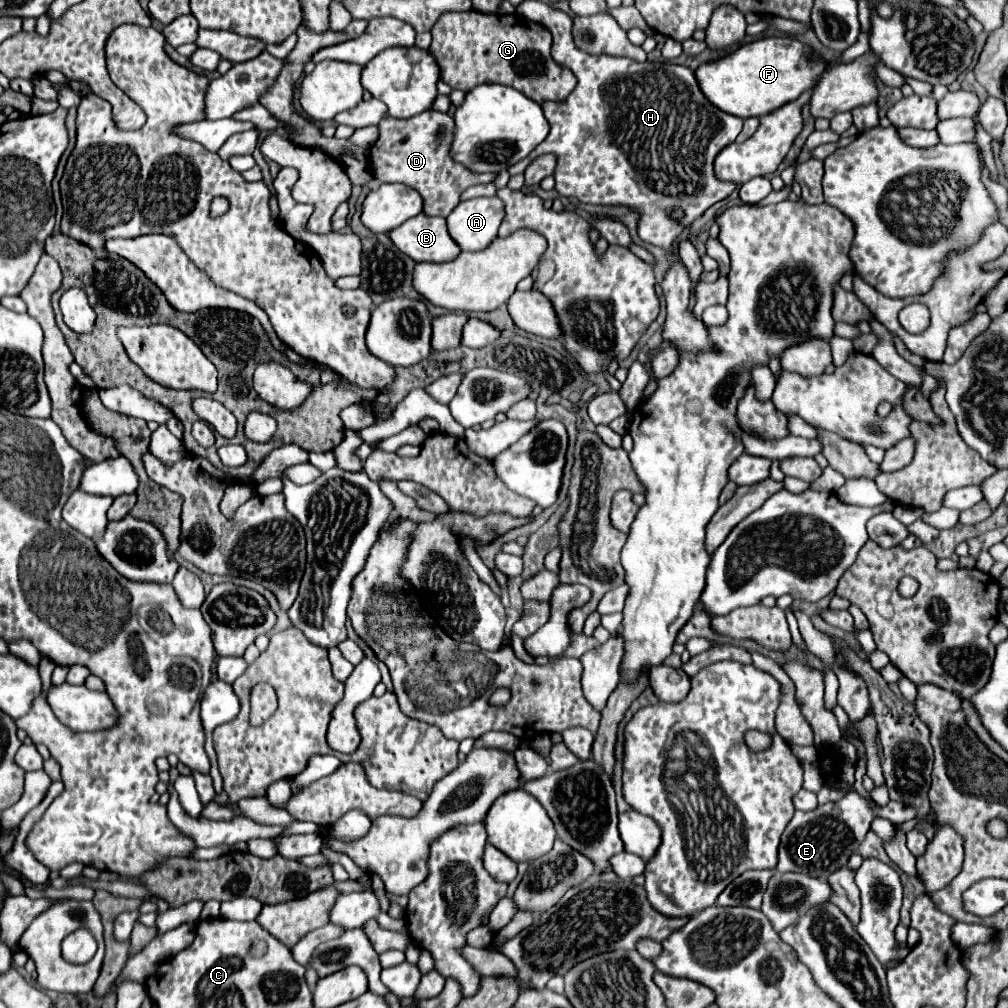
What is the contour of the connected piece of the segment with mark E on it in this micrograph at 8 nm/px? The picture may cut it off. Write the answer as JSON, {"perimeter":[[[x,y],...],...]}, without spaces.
{"perimeter":[[[850,790],[842,800],[834,804],[818,806],[812,812],[796,812],[788,822],[780,846],[778,846],[778,872],[802,872],[820,880],[826,880],[832,872],[844,868],[848,858],[858,850],[858,844],[864,840],[870,830],[870,822],[874,816],[888,818],[892,824],[906,822],[916,818],[914,806],[904,806],[902,802],[888,802],[888,806],[880,808],[878,804],[870,804],[854,790]]]}

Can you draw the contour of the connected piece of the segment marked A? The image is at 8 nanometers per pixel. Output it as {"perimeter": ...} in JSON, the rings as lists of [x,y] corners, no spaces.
{"perimeter":[[[498,196],[464,200],[448,216],[448,232],[462,250],[480,250],[498,236],[504,214]]]}

